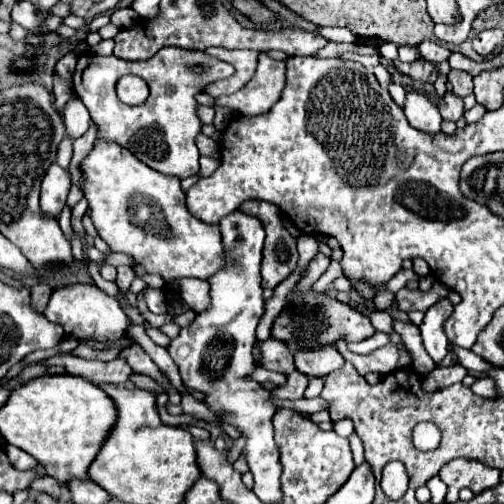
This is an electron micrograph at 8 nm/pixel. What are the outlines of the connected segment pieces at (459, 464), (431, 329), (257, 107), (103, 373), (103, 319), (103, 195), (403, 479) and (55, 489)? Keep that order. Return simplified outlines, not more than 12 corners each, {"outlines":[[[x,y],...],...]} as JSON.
{"outlines":[[[452,460],[440,470],[446,502],[462,488],[480,494],[500,484],[500,470],[474,460]],[[442,298],[424,312],[424,348],[440,362],[448,354],[444,322],[454,304]],[[258,52],[252,80],[215,99],[241,114],[268,112],[286,84],[286,64]],[[58,354],[46,362],[64,366],[94,384],[124,384],[136,374],[122,358],[112,362]],[[98,286],[52,292],[46,318],[74,340],[116,340],[128,328]],[[98,138],[80,162],[90,218],[148,274],[206,280],[218,224],[178,178]],[[389,462],[382,473],[381,488],[398,498],[408,486],[402,462]],[[52,477],[35,479],[29,491],[45,492],[60,499],[61,486]]]}

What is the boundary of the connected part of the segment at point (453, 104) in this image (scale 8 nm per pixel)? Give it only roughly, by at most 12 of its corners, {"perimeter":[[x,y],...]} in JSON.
{"perimeter":[[450,92],[438,104],[444,120],[456,122],[464,104]]}

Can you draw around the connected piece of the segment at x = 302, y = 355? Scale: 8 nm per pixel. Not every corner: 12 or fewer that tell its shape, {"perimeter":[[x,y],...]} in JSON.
{"perimeter":[[334,344],[294,352],[306,376],[326,376],[344,364]]}

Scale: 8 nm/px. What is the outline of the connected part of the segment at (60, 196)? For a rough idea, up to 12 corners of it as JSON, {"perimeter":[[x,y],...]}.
{"perimeter":[[58,164],[40,186],[44,214],[58,216],[70,188],[70,172]]}

